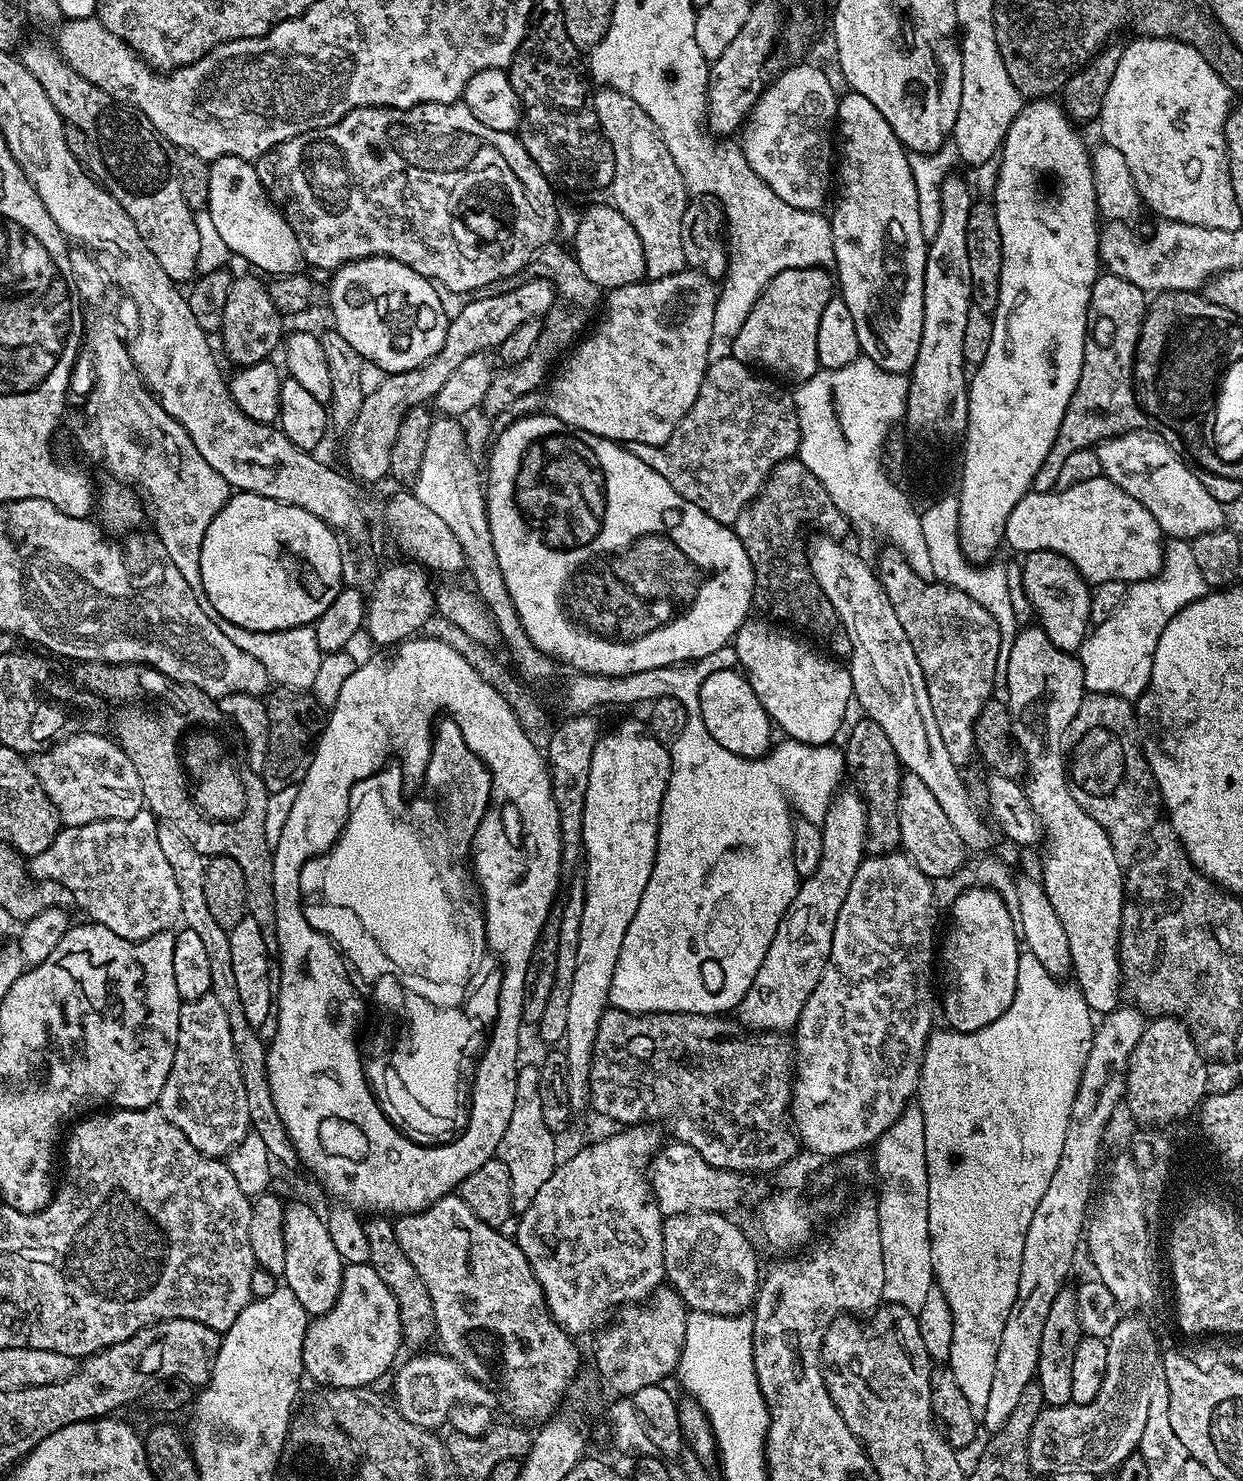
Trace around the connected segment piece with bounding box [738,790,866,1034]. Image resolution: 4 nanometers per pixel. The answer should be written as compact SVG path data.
M837 791L833 797L822 825L822 862L818 862L816 873L797 887L792 907L784 913L774 942L770 942L770 950L766 950L766 958L762 958L762 966L750 982L750 990L746 990L738 1005L739 1023L753 1034L784 1034L795 1029L810 994L814 994L814 986L818 986L822 978L822 970L826 970L838 910L842 910L842 902L846 902L858 866L866 859L866 806L859 792L844 791Z

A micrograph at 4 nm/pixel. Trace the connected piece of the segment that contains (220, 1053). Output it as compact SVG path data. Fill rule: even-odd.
M209 994L181 1003L174 1062L166 1086L162 1086L158 1107L190 1138L190 1146L207 1156L227 1157L248 1136L252 1123L246 1106L246 1086L242 1086L234 1038L230 1038L230 1021L218 998Z

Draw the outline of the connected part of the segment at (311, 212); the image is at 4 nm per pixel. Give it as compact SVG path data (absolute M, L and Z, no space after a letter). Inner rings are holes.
M457 102L454 104L416 104L412 108L355 108L353 112L346 114L338 122L334 122L330 126L326 126L325 128L315 128L309 132L298 134L286 142L282 142L278 147L271 148L266 154L262 154L254 163L258 170L258 178L262 182L262 186L268 192L268 197L272 200L272 203L284 213L284 217L290 226L290 230L294 230L294 234L298 238L298 246L304 252L304 264L308 266L313 264L316 268L335 270L341 268L344 264L349 264L351 260L364 260L367 256L389 256L398 262L402 262L406 266L410 266L410 270L422 274L428 280L442 282L443 285L448 286L452 291L476 294L481 290L491 289L488 288L491 284L496 284L499 280L504 280L507 276L512 276L515 272L522 271L531 260L533 263L534 257L545 244L553 243L555 237L552 235L556 232L557 193L554 191L552 185L549 184L546 177L540 173L538 166L530 158L528 151L513 133L503 132L502 130L490 130L490 126L482 126L482 122L478 122L478 118L474 118L474 114L470 114L470 110L463 102Z

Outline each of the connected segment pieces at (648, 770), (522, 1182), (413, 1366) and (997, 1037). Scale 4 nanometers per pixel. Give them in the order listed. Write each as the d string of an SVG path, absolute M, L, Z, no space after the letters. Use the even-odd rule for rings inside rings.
M624 720L613 732L605 731L594 746L590 762L590 786L586 786L586 806L582 814L582 879L584 881L584 905L582 906L582 930L578 930L578 962L574 962L574 983L570 985L570 1003L566 1006L566 1034L562 1050L568 1067L568 1093L573 1109L589 1103L588 1079L594 1052L594 1038L598 1022L610 1005L610 986L614 982L614 966L618 966L618 954L622 954L622 938L638 914L638 902L650 874L654 870L656 839L660 829L660 811L672 773L672 754L662 741L654 738L643 723Z
M535 1063L519 1069L514 1086L514 1110L510 1114L510 1123L506 1126L506 1134L502 1134L502 1142L498 1158L510 1170L510 1198L513 1213L525 1212L534 1202L538 1190L542 1190L546 1178L557 1166L557 1137L546 1126L542 1118L542 1101L538 1095L538 1067Z
M428 1352L425 1356L412 1356L404 1365L400 1364L395 1369L396 1377L392 1380L391 1399L402 1418L414 1422L420 1428L436 1430L439 1429L439 1424L449 1423L453 1408L461 1404L486 1406L490 1409L497 1407L498 1396L493 1389L472 1376L464 1375L460 1363L451 1356L436 1352Z
M1021 951L1018 962L1018 982L1014 990L1014 1002L990 1026L982 1026L982 1030L973 1032L953 1032L951 1030L933 1031L926 1042L926 1050L922 1058L922 1070L920 1071L920 1087L918 1089L918 1103L922 1110L923 1125L926 1134L926 1170L929 1172L929 1246L930 1258L933 1259L933 1274L935 1287L946 1298L952 1315L952 1341L950 1342L950 1354L946 1364L951 1368L954 1379L957 1380L962 1395L966 1402L977 1412L986 1410L986 1402L989 1401L990 1385L994 1379L994 1362L998 1355L999 1342L1002 1339L1002 1330L1006 1324L1006 1318L1010 1315L1011 1307L1018 1298L1018 1276L1022 1267L1023 1242L1026 1232L1030 1229L1030 1220L1034 1216L1034 1210L1038 1202L1042 1201L1046 1186L1054 1177L1054 1170L1059 1165L1062 1155L1062 1146L1065 1145L1067 1122L1070 1118L1071 1107L1079 1090L1080 1076L1084 1070L1088 1052L1091 1050L1094 1033L1094 1013L1086 1006L1080 989L1063 979L1057 978L1034 958L1030 951Z

